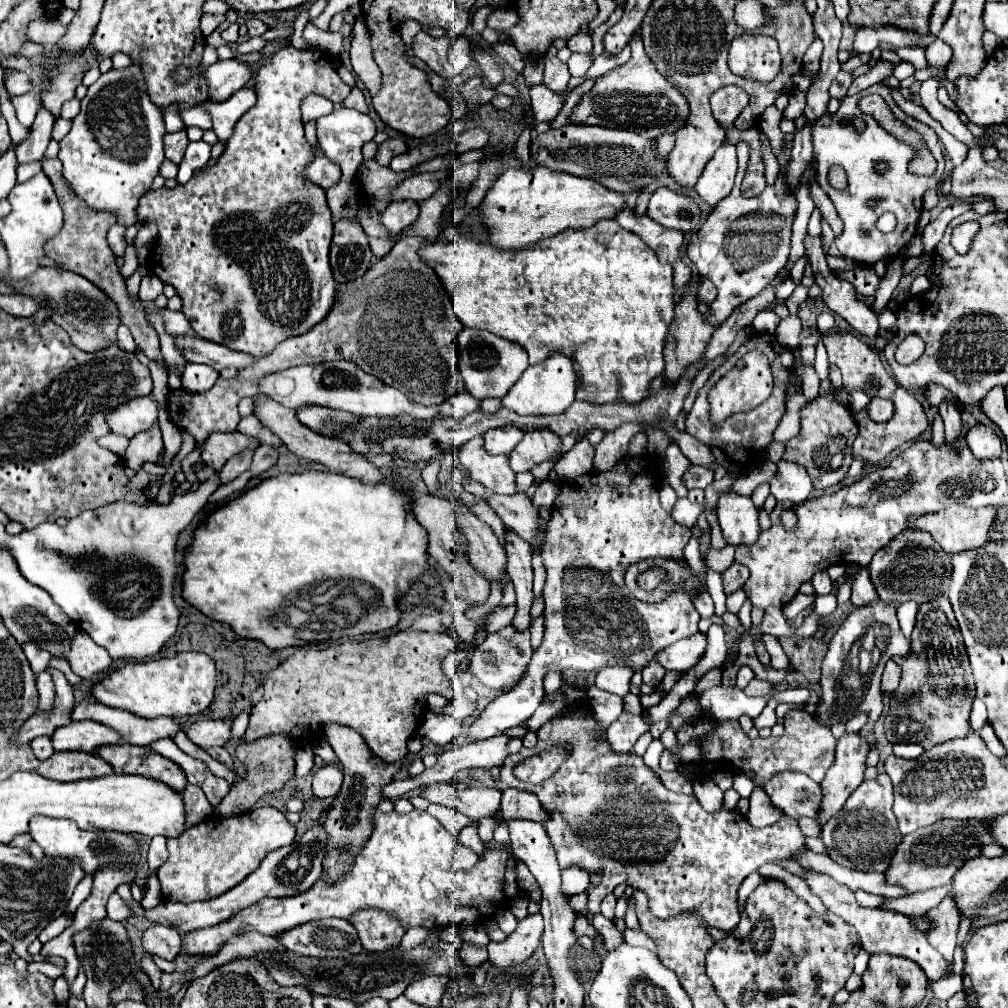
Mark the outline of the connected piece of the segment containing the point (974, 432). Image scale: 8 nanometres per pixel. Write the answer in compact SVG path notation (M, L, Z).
M975 426L965 434L967 446L971 448L973 456L979 460L999 458L1001 456L1001 440L999 436L987 426Z

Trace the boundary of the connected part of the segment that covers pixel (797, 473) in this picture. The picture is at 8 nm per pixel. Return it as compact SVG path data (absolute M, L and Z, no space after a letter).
M781 460L777 464L777 474L769 484L771 484L771 494L779 502L793 502L793 504L809 500L815 490L807 470L801 464L789 460Z

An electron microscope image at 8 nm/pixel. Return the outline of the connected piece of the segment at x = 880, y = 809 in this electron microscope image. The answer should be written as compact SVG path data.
M881 772L873 780L859 784L859 788L847 798L843 808L821 830L821 840L833 862L849 864L851 868L863 872L885 872L889 868L891 858L895 856L895 850L903 840L903 834L899 832L897 820L891 812L891 800L891 780L887 780L885 772Z

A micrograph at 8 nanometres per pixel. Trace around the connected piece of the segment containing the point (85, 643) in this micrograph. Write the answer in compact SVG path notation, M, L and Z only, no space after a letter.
M79 630L75 634L75 640L71 644L71 656L69 656L69 664L71 670L83 678L89 680L93 676L101 676L109 670L111 666L111 656L105 648L101 648L99 644L95 644L83 630Z

